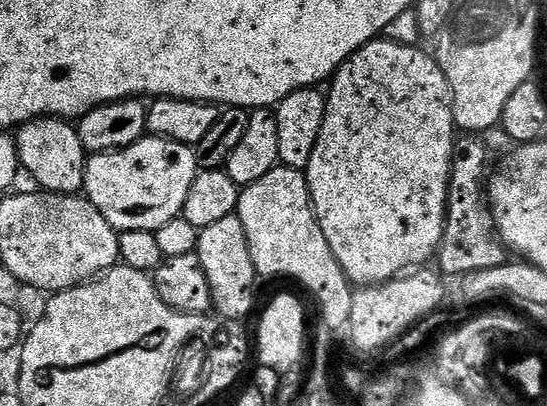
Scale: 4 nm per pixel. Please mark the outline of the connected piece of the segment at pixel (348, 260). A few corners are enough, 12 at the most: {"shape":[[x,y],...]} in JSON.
{"shape":[[419,46],[330,79],[305,171],[356,287],[436,257],[457,127]]}

